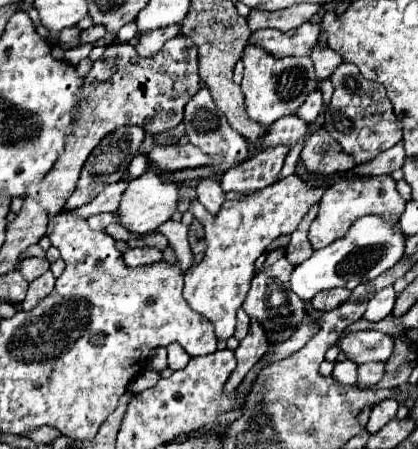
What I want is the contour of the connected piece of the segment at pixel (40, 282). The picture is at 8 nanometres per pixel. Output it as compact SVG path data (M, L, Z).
M51 270L45 272L43 276L35 278L35 280L31 282L29 290L27 290L25 300L21 302L21 308L23 308L23 310L33 310L33 308L39 304L39 300L43 300L43 298L53 290L53 284L55 284L55 276L51 274Z

